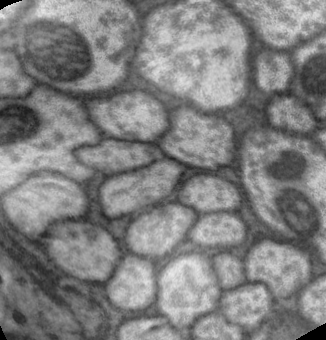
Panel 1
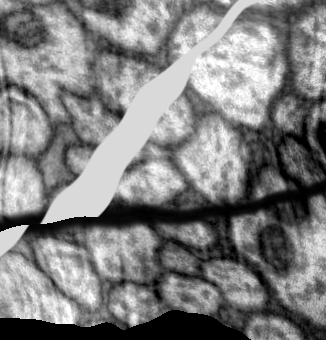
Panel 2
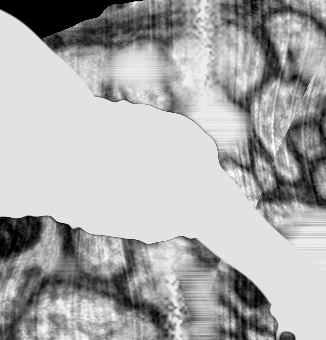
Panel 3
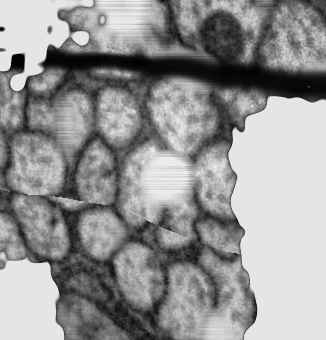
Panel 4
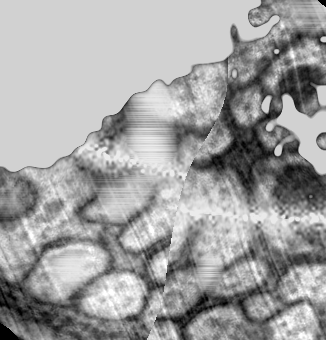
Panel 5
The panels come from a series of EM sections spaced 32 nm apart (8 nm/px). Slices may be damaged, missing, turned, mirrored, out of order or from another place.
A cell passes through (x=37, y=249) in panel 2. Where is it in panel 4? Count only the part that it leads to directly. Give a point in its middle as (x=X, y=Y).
(x=45, y=231)

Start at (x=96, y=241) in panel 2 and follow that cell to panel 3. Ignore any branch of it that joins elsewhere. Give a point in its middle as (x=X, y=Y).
(x=278, y=122)

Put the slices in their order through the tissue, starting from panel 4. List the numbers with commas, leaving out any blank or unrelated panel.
4, 1, 3, 5, 2

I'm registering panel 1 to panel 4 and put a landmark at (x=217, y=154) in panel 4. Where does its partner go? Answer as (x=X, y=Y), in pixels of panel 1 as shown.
(x=153, y=115)

